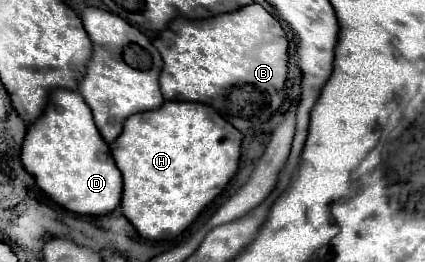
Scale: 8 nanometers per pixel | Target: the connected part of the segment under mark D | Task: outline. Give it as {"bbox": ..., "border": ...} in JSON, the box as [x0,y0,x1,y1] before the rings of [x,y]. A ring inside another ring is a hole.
{"bbox":[22,89,122,217],"border":[[[66,89],[52,91],[46,111],[42,113],[40,119],[36,119],[30,125],[30,129],[26,133],[26,139],[22,145],[22,163],[24,163],[26,171],[34,175],[36,185],[48,197],[52,197],[58,205],[62,205],[64,209],[68,209],[72,213],[100,217],[100,215],[112,213],[120,205],[122,175],[120,175],[120,171],[118,171],[118,167],[110,155],[110,147],[100,137],[100,133],[92,121],[90,107],[84,103],[80,93],[66,91]]]}

